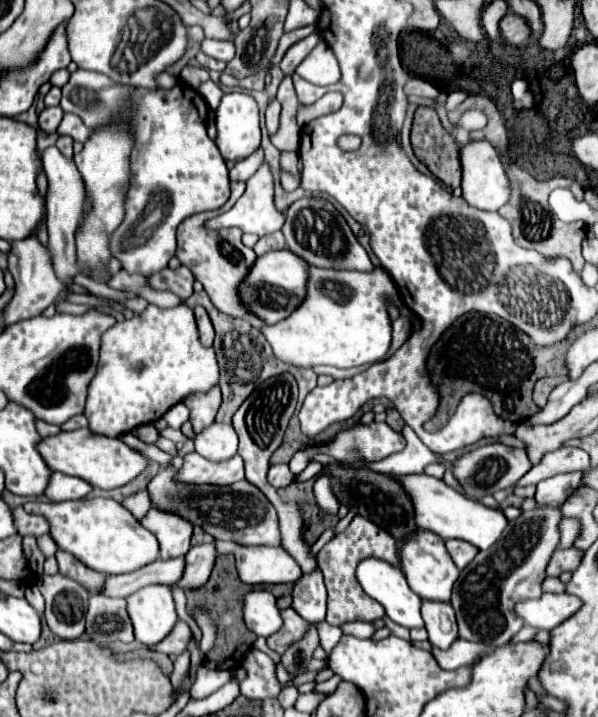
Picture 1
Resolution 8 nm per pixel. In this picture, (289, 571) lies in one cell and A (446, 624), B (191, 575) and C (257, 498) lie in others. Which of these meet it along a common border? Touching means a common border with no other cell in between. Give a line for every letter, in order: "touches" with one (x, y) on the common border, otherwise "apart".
A: apart
B: touches (215, 550)
C: touches (245, 544)

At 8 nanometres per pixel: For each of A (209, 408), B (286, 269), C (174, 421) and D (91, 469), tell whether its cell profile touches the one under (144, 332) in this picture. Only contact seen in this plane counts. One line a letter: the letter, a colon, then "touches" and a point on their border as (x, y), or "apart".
A: touches (199, 393)
B: apart
C: touches (172, 406)
D: touches (102, 434)

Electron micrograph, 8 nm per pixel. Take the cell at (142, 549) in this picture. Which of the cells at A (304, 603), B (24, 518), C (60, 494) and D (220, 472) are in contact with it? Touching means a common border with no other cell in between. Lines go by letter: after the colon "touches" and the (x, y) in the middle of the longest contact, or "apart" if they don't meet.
A: apart
B: touches (38, 514)
C: touches (68, 500)
D: apart

